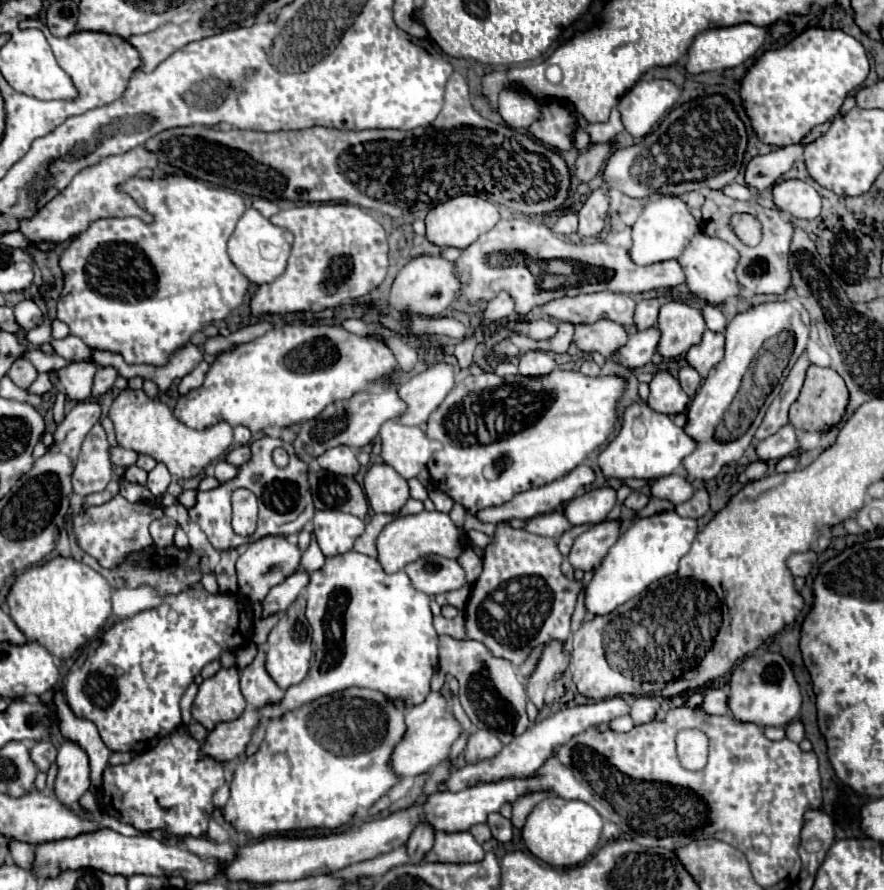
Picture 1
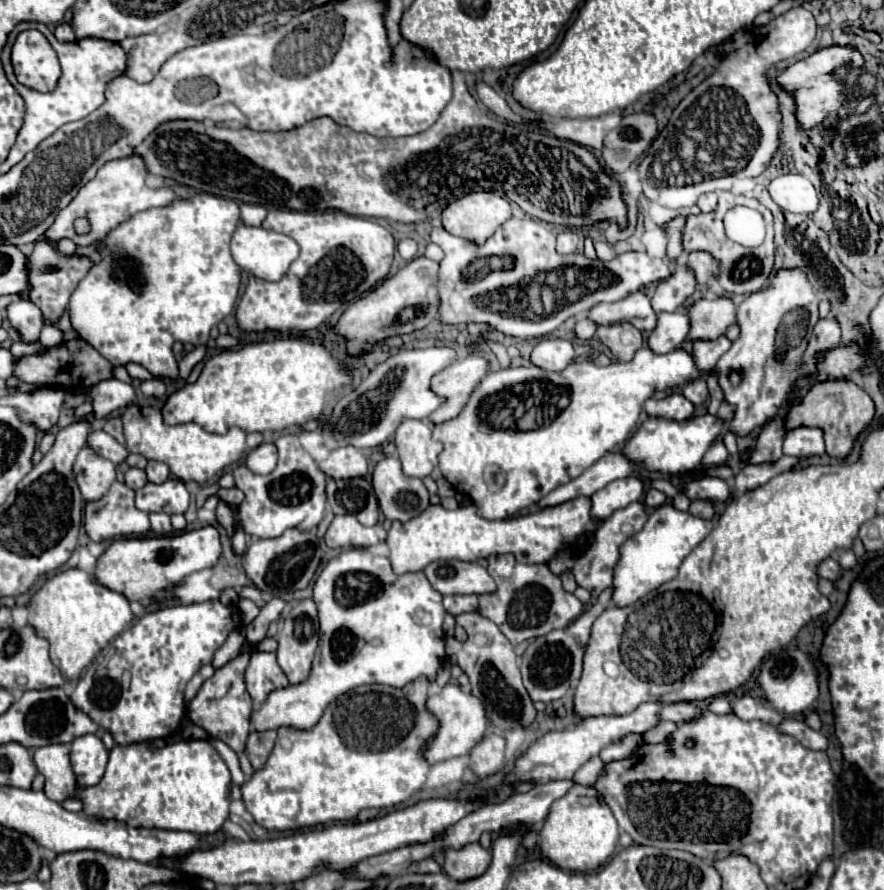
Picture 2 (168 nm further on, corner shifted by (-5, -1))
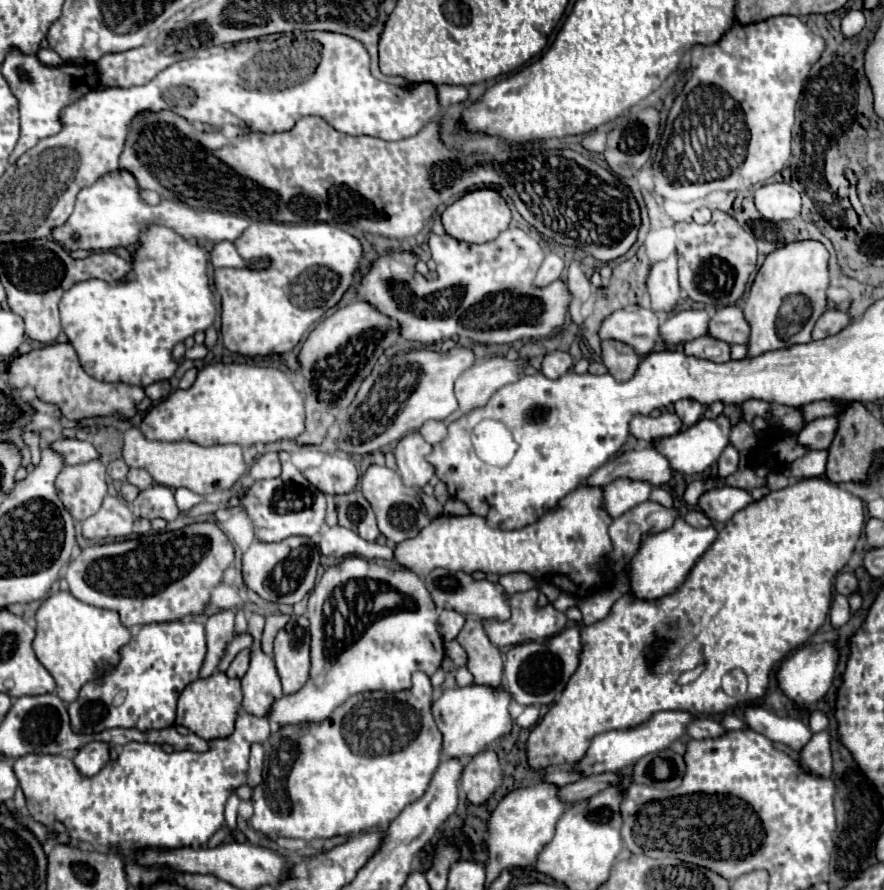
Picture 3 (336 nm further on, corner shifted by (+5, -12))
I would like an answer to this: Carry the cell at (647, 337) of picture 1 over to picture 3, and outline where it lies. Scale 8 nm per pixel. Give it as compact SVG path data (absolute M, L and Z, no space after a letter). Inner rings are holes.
M686 310L666 318L660 326L660 334L666 344L684 344L688 340L704 336L708 332L708 322L708 310Z

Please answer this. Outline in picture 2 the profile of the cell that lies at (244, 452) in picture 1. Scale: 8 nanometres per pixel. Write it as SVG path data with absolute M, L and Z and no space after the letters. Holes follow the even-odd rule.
M262 443L260 447L252 449L248 455L246 455L246 467L258 475L266 475L270 473L274 467L276 467L276 461L278 461L278 451L272 443Z

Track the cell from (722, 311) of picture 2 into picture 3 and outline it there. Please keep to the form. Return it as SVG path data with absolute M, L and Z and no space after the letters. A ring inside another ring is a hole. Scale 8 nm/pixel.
M724 306L724 308L718 308L716 314L712 316L708 334L728 344L748 344L750 324L746 322L742 308Z

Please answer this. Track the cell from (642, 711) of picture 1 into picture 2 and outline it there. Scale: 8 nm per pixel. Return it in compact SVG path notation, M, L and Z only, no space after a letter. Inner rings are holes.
M666 703L660 709L660 719L674 721L674 723L684 723L690 719L696 719L702 713L702 709L694 707L692 703Z

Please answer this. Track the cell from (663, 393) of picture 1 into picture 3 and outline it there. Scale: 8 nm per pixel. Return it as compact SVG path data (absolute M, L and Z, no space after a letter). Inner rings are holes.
M660 414L658 418L654 416L634 416L630 422L630 434L638 440L660 440L666 436L674 436L682 430L682 420L676 414Z

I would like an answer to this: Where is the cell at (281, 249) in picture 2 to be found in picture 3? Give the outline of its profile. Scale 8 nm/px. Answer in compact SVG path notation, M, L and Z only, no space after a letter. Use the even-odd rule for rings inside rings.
M218 242L214 244L212 252L210 252L210 262L214 268L242 268L248 266L248 262L236 252L232 242Z

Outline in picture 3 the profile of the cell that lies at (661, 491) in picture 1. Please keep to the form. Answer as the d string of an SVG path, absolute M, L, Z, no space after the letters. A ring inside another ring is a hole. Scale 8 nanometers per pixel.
M724 486L718 490L710 490L706 492L698 506L702 508L702 512L716 520L716 522L728 522L736 512L740 512L742 508L746 508L748 504L752 504L754 498L750 492L742 490L742 488L732 488L732 486Z

